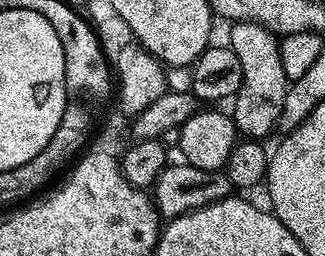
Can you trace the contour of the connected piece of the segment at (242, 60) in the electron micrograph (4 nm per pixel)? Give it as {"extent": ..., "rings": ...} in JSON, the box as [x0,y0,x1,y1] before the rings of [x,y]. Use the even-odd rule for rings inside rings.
{"extent":[226,22,289,140],"rings":[[[238,22],[231,27],[232,30],[226,38],[227,45],[231,46],[234,56],[238,56],[238,64],[242,64],[242,84],[238,88],[236,97],[231,103],[230,113],[236,122],[237,131],[248,140],[264,140],[264,137],[280,125],[282,116],[282,104],[286,101],[286,92],[289,88],[286,68],[282,68],[282,56],[280,55],[280,38],[273,34],[266,26],[260,26],[256,22]]]}

